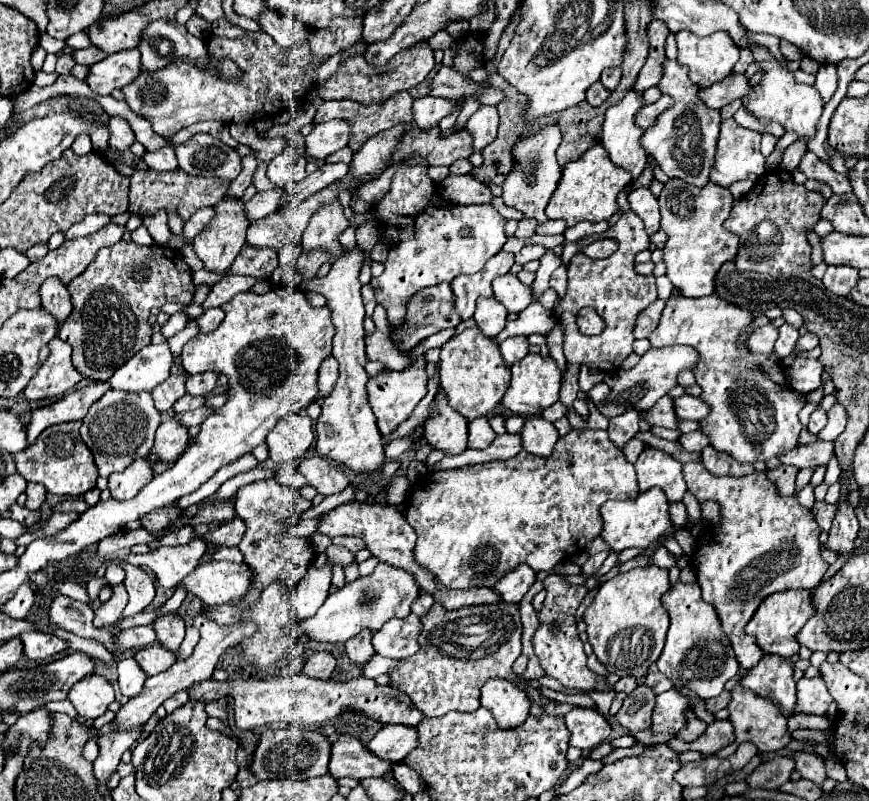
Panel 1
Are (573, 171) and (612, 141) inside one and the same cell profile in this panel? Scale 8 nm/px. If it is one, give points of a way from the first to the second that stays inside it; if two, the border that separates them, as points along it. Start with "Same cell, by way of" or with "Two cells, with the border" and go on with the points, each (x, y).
Two cells, with the border (601, 143), (602, 146), (604, 146), (604, 148), (607, 150), (610, 160), (616, 166), (619, 166), (621, 169), (627, 170), (633, 176), (633, 179)

